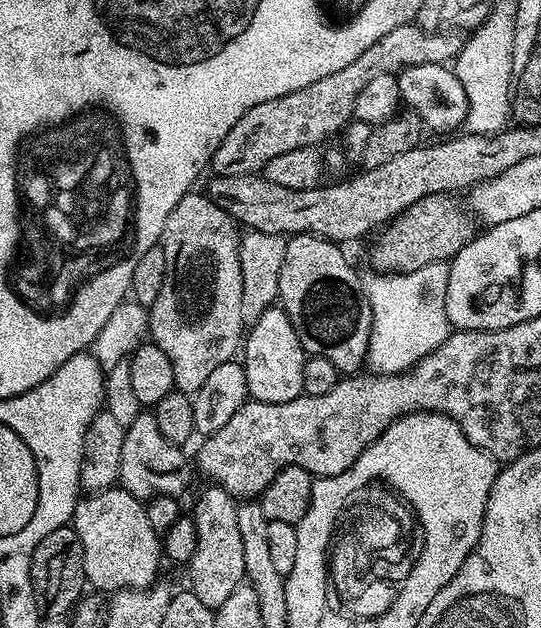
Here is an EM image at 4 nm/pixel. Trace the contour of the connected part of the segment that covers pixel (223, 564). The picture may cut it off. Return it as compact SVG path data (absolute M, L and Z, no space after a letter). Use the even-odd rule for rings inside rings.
M206 486L206 491L197 499L191 518L197 530L197 544L190 557L188 586L203 601L203 605L214 609L221 607L245 579L243 565L243 541L239 537L239 517L237 503L233 496L227 494L224 487Z

